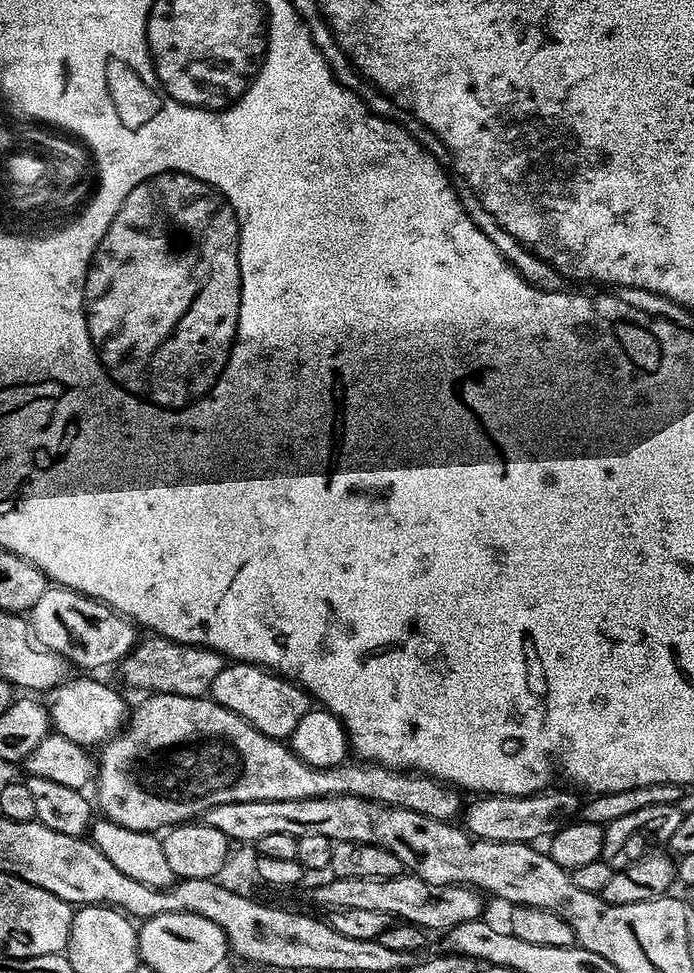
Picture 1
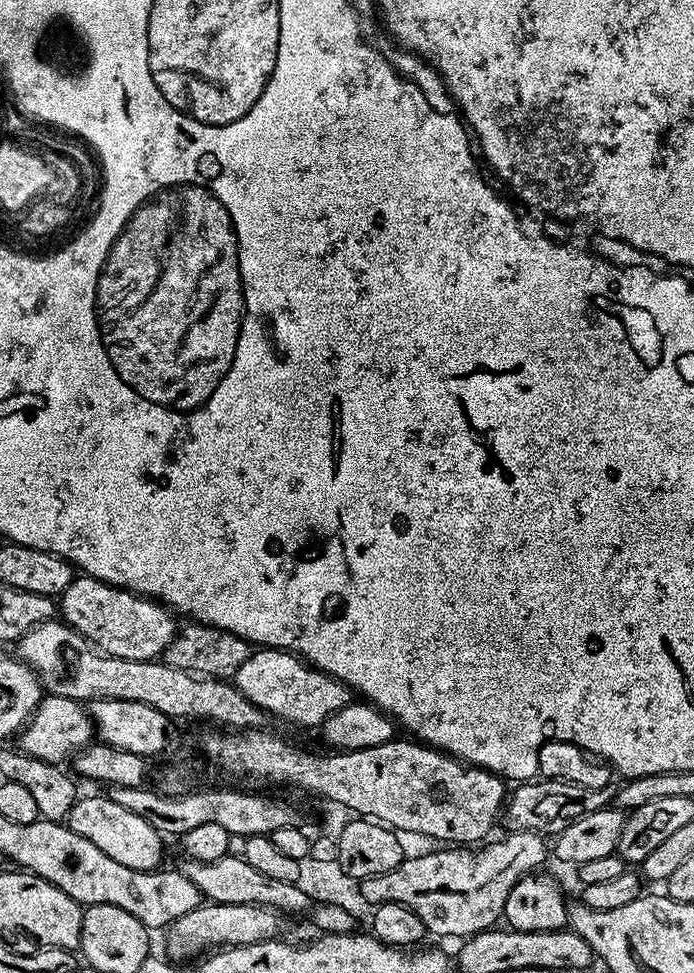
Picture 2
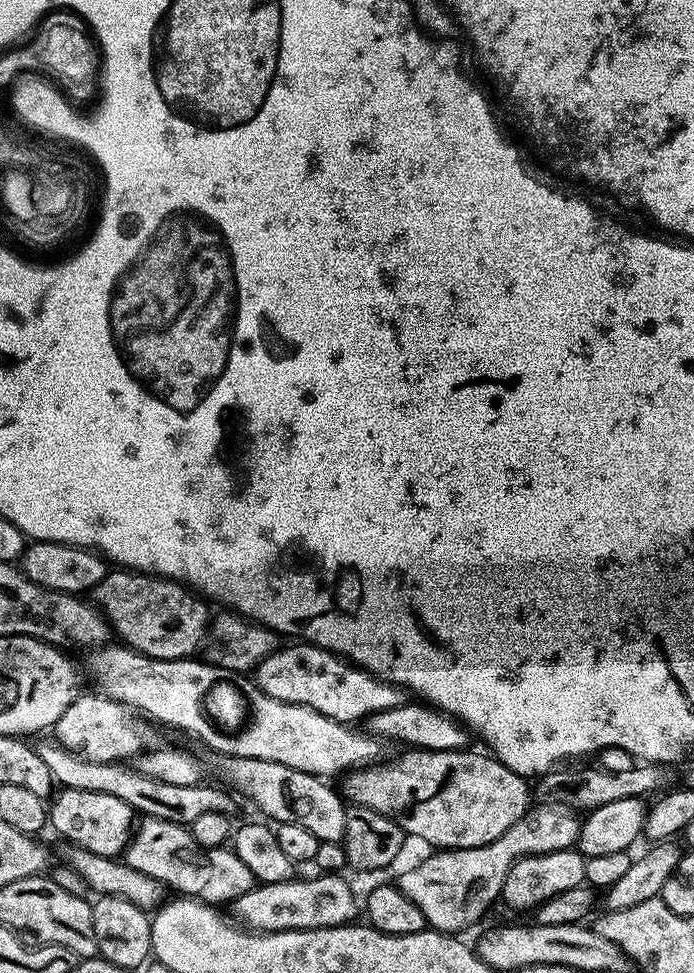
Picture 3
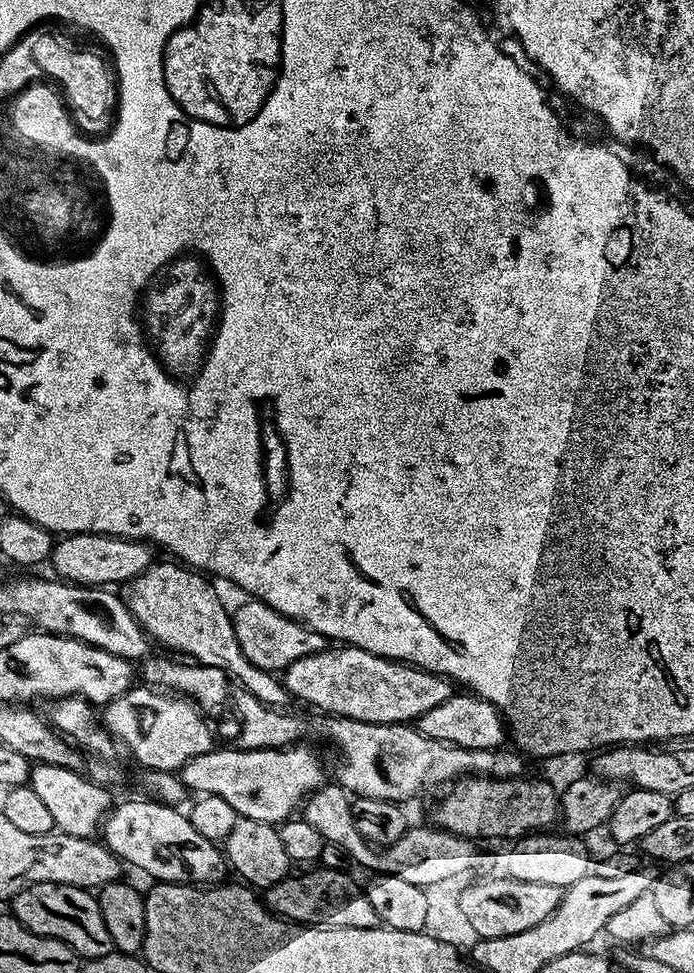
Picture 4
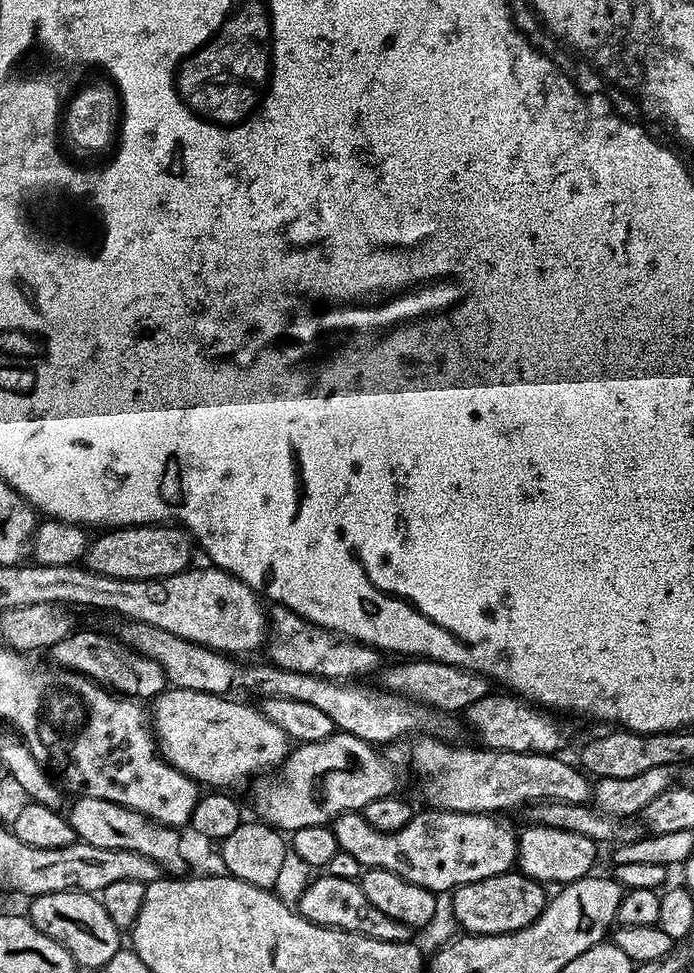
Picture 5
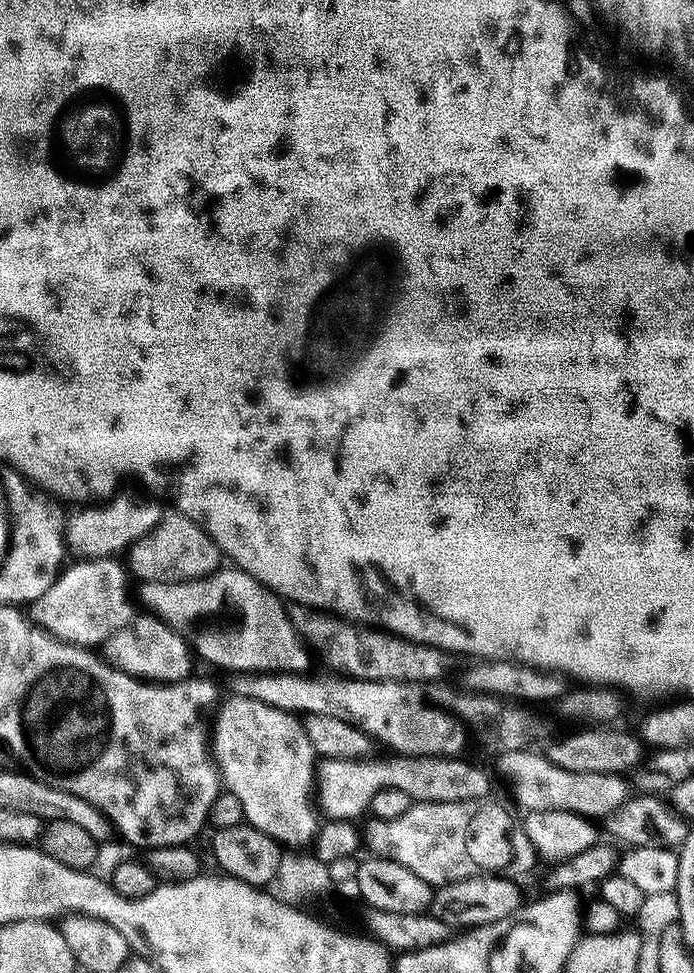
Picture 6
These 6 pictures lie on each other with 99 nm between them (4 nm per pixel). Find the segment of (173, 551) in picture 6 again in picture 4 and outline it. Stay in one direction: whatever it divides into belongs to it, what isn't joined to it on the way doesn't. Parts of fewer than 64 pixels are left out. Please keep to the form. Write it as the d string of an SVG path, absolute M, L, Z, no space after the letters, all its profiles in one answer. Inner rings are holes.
M93 532L64 534L53 543L50 565L59 579L85 586L117 586L130 581L152 567L153 549L145 541L121 536L99 536Z

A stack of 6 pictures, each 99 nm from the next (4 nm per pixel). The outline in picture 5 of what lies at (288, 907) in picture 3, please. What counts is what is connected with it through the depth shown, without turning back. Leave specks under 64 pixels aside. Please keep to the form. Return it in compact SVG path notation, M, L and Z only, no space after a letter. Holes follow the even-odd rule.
M329 874L320 875L322 876L318 877L300 896L298 911L301 916L324 928L340 928L344 932L357 932L382 942L403 944L413 939L414 929L408 924L382 914L382 910L378 910L378 906L373 906L370 898L366 898L362 886L356 880L347 880Z

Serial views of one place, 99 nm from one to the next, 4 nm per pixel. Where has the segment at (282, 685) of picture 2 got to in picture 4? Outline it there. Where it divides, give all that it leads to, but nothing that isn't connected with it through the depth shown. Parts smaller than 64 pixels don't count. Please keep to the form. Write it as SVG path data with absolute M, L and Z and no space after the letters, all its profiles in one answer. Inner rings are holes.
M332 646L318 654L310 654L306 658L298 658L298 662L290 662L290 666L284 669L282 673L282 683L286 691L289 692L291 699L298 702L301 700L304 704L309 704L312 708L317 708L320 712L329 712L329 717L345 716L351 720L358 722L370 722L371 724L407 724L411 725L422 714L426 714L426 710L434 710L434 706L442 706L442 702L449 700L454 694L453 681L446 676L435 676L432 672L423 672L420 668L415 668L412 664L401 664L399 660L387 660L381 656L370 654L361 648L351 646Z

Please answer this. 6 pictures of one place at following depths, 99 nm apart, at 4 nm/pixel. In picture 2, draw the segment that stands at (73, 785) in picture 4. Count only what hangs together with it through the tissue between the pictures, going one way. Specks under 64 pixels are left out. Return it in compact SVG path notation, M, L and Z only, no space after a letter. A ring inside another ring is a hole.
M106 794L100 796L81 795L74 802L66 821L68 828L74 834L82 834L86 842L94 842L102 854L114 858L122 866L130 866L130 870L154 872L161 867L160 859L164 856L165 837L150 822L138 818L138 814L126 810L126 806L118 806Z

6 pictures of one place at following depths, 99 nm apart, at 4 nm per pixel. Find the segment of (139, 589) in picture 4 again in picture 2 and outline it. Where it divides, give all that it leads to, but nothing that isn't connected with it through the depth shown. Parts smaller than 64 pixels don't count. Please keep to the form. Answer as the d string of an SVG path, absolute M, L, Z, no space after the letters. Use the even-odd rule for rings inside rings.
M83 574L77 575L70 582L70 586L66 586L66 590L58 597L58 612L63 623L75 630L79 636L83 636L93 648L114 658L156 660L163 657L166 646L170 646L170 642L178 631L177 617L160 601L135 592L127 592L125 588L116 588L98 578Z

